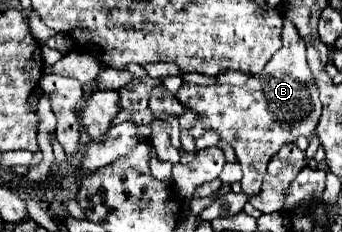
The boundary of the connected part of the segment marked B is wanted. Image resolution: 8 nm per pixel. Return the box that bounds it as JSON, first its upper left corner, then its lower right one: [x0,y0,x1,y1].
[176,21,322,179]

